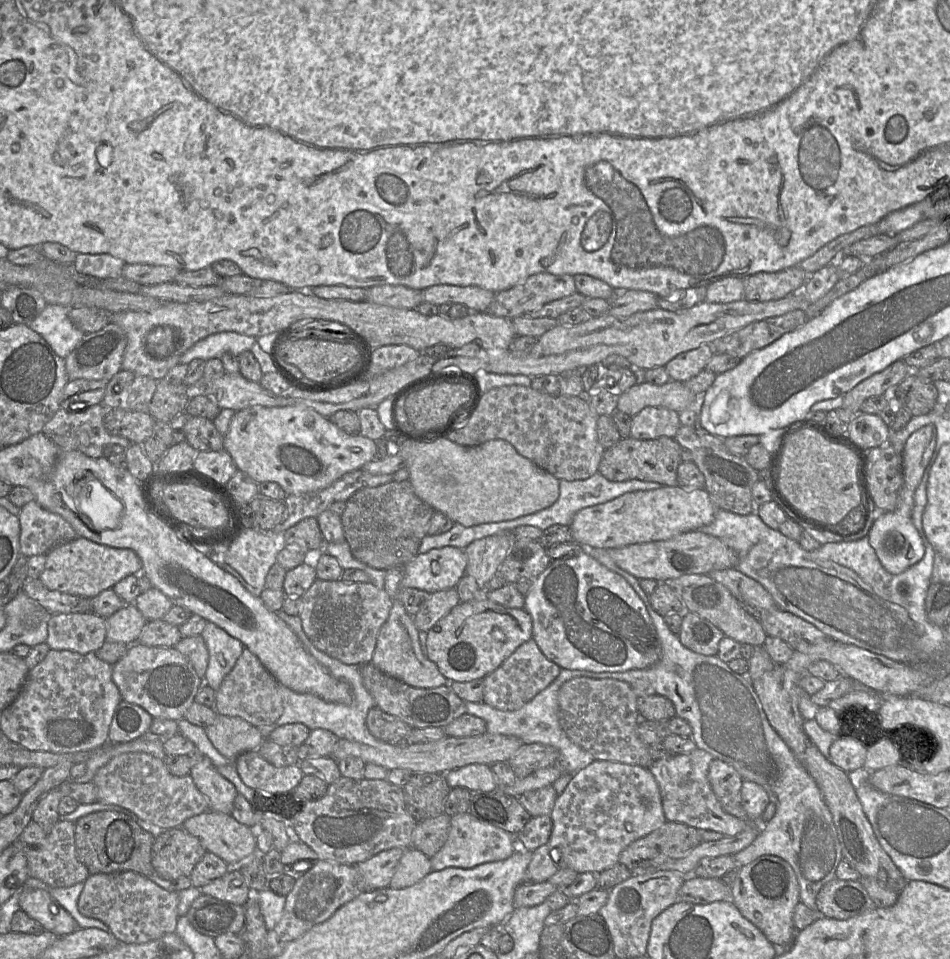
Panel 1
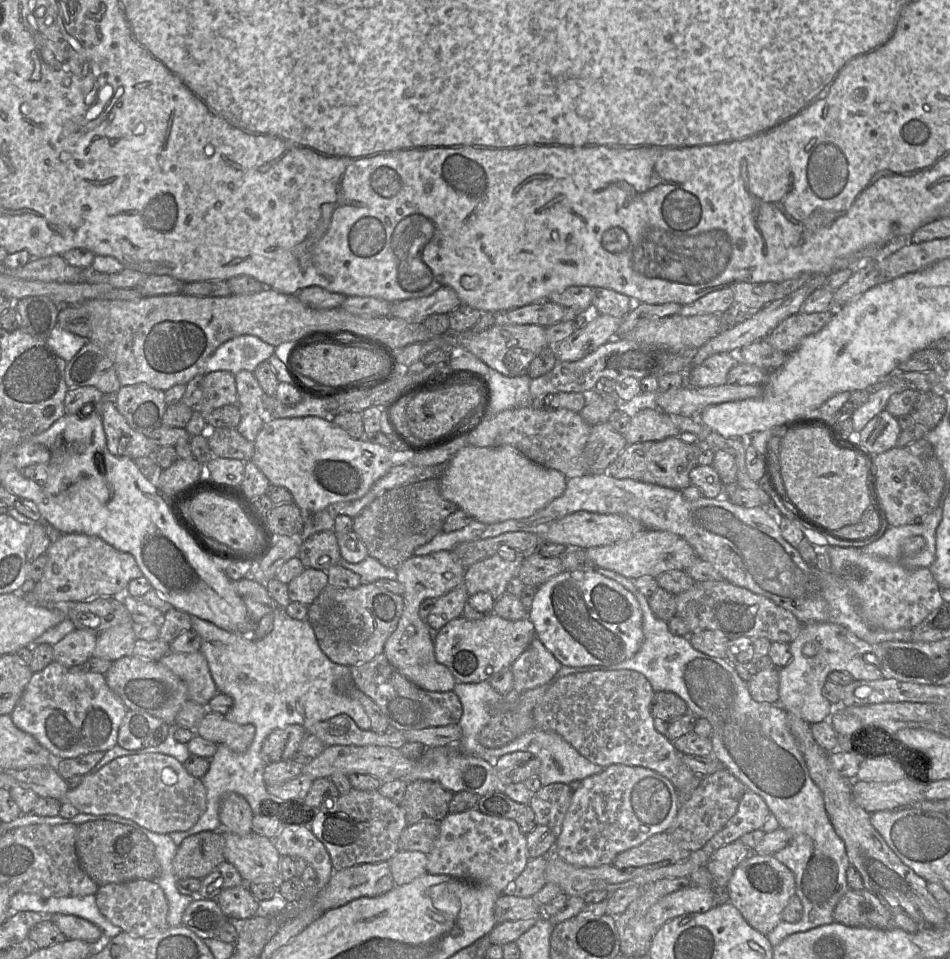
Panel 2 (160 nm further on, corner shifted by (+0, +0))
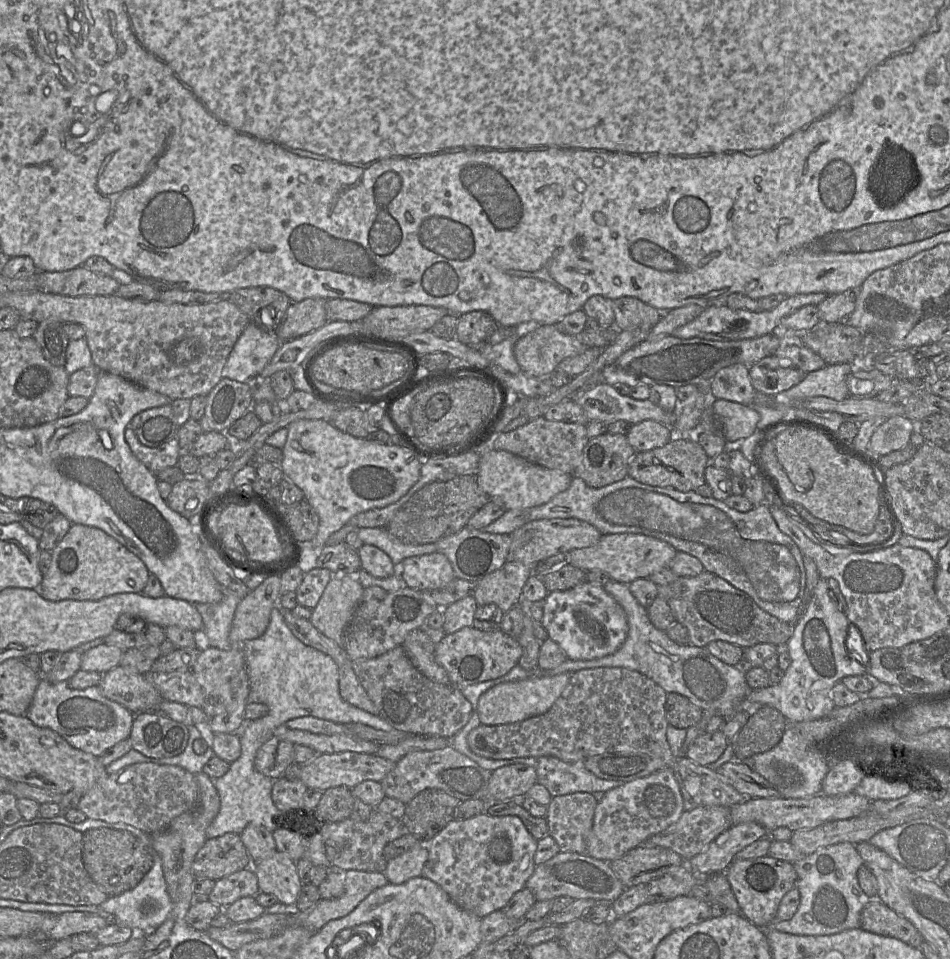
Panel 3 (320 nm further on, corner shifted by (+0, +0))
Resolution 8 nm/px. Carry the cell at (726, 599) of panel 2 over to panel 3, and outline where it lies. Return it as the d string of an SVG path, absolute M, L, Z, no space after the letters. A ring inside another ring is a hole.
M706 570L694 577L679 577L657 589L658 596L670 606L676 622L688 630L693 646L706 647L712 641L721 640L742 648L759 643L785 647L794 632L794 623L785 623L769 614L747 593Z

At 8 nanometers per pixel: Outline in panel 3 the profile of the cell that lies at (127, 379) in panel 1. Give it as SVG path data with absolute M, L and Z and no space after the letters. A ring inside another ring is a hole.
M171 403L146 409L136 414L129 426L139 441L148 447L160 446L176 437L176 424Z

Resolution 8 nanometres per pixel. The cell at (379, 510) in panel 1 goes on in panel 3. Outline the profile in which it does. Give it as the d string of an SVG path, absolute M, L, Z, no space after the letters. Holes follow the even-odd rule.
M458 475L445 482L421 487L400 508L386 529L405 544L436 543L466 527L469 519L489 501L490 497L479 487L475 475Z

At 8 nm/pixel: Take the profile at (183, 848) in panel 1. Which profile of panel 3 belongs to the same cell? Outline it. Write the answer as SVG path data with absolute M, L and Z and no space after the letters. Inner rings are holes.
M226 833L205 841L194 858L192 872L195 879L216 881L249 867L251 858L240 835Z

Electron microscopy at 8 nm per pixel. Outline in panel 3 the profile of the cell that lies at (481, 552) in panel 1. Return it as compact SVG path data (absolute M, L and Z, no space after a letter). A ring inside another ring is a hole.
M507 560L501 568L474 583L473 596L478 606L495 604L505 613L520 603L523 587L531 574L534 574L533 567Z

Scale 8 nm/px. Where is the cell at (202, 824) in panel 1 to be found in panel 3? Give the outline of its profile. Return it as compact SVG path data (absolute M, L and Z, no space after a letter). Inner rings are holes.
M275 850L251 866L257 876L259 891L275 896L278 902L294 909L302 887L296 862Z

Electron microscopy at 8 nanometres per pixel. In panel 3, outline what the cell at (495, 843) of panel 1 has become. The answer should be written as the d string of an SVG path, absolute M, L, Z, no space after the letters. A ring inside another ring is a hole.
M481 813L466 820L453 820L426 844L429 856L421 876L438 884L461 909L484 918L503 909L516 892L526 887L536 867L534 854L537 843L538 840L533 838L517 816Z

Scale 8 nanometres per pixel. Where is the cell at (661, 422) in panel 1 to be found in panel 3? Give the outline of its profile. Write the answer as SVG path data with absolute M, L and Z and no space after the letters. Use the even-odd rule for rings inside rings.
M644 420L631 425L626 434L629 444L636 452L662 447L674 436L674 432L670 427L655 420Z

